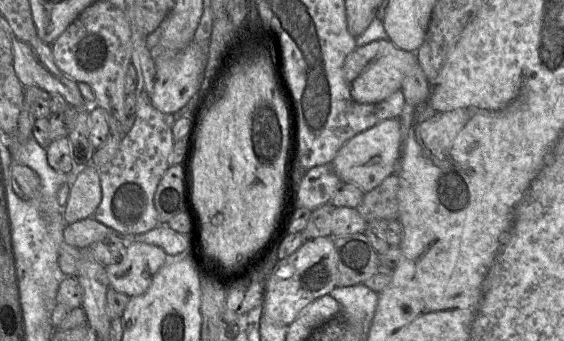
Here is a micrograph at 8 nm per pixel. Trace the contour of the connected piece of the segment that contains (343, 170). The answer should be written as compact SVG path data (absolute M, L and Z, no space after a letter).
M397 118L385 119L354 135L340 147L332 161L336 174L341 181L353 183L363 192L374 189L392 173L399 176L396 161L399 158L400 138L401 130Z

